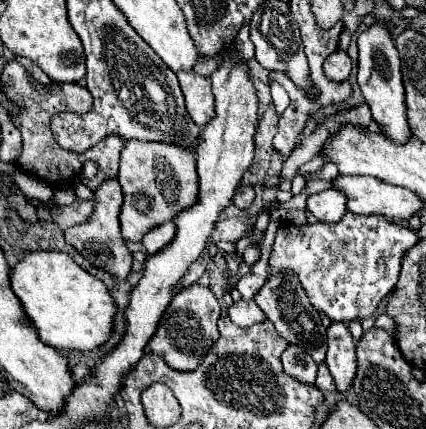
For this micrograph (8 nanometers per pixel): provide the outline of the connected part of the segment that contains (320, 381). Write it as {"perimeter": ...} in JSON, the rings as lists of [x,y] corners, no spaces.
{"perimeter":[[[320,364],[318,366],[318,378],[316,378],[316,386],[324,392],[336,392],[336,386],[334,386],[334,380],[332,380],[332,374],[328,370],[326,364]]]}

